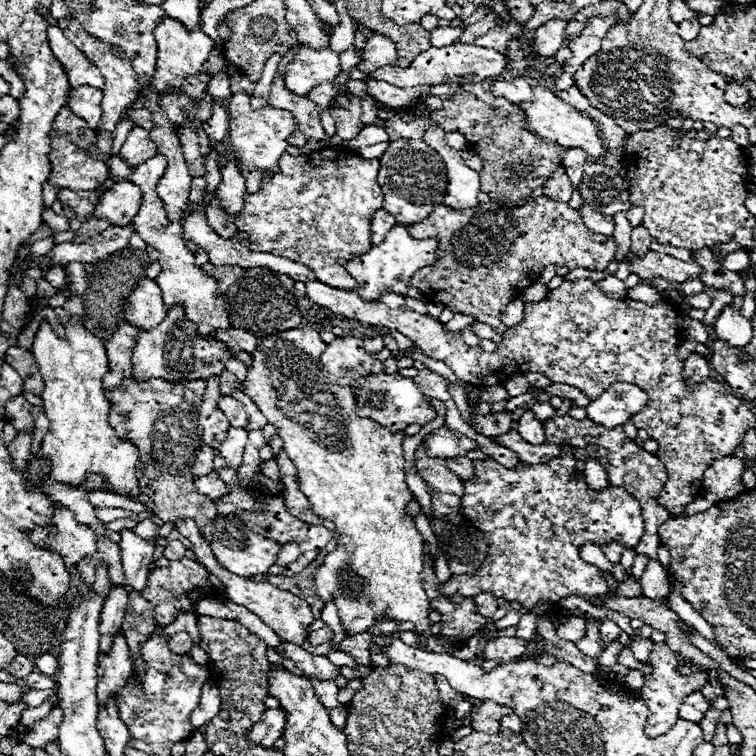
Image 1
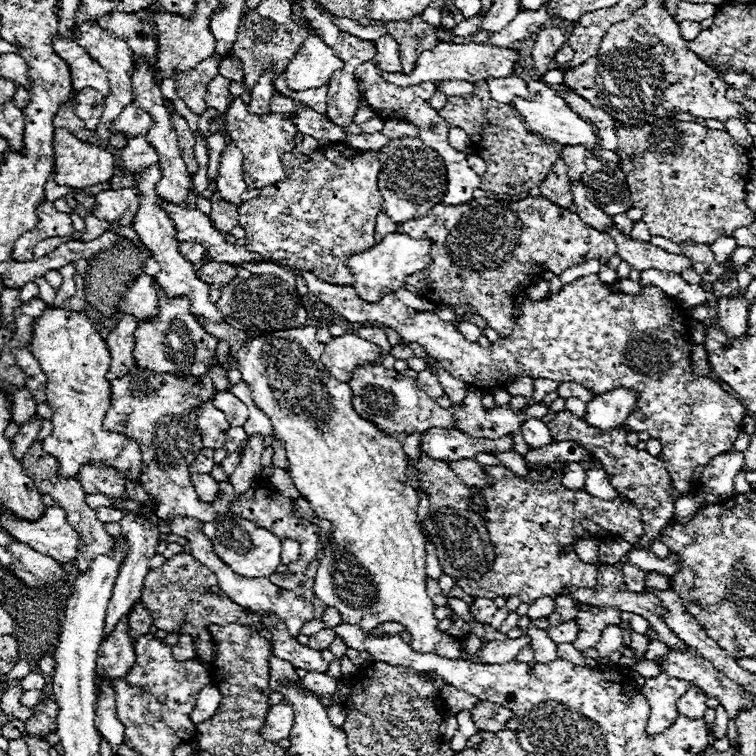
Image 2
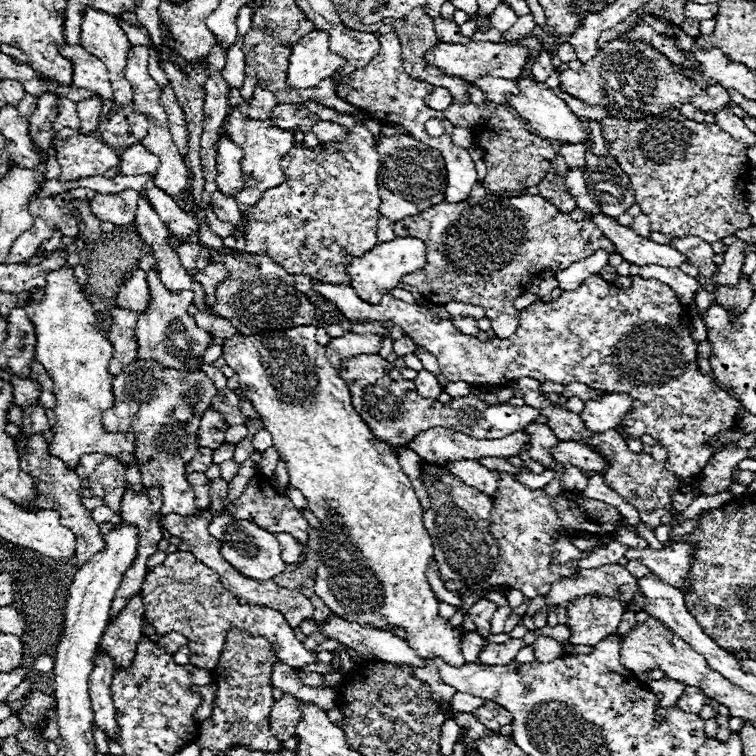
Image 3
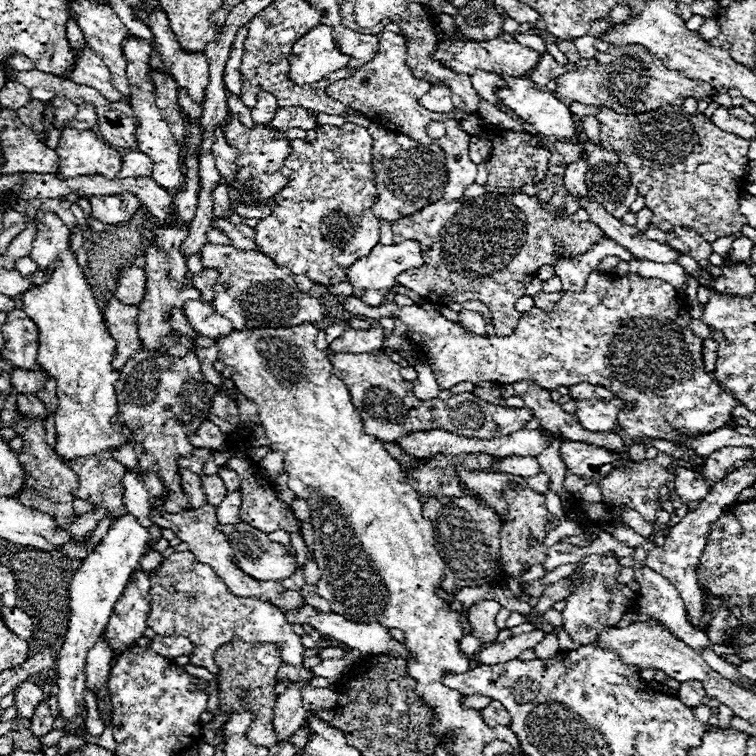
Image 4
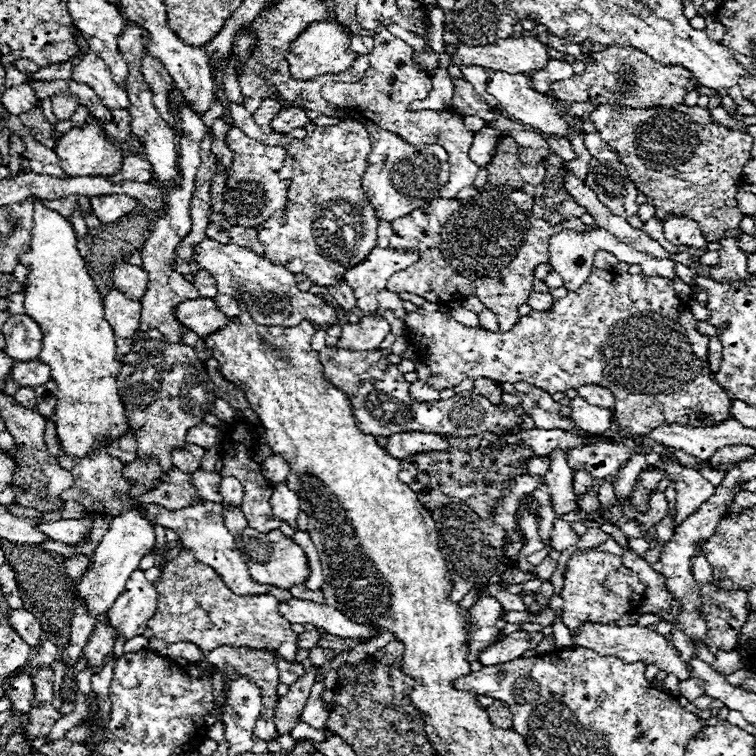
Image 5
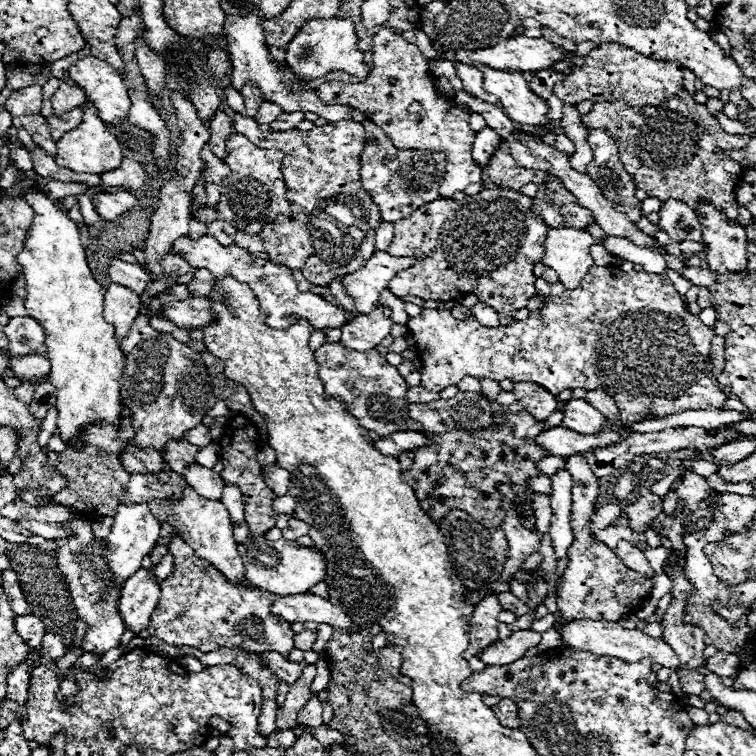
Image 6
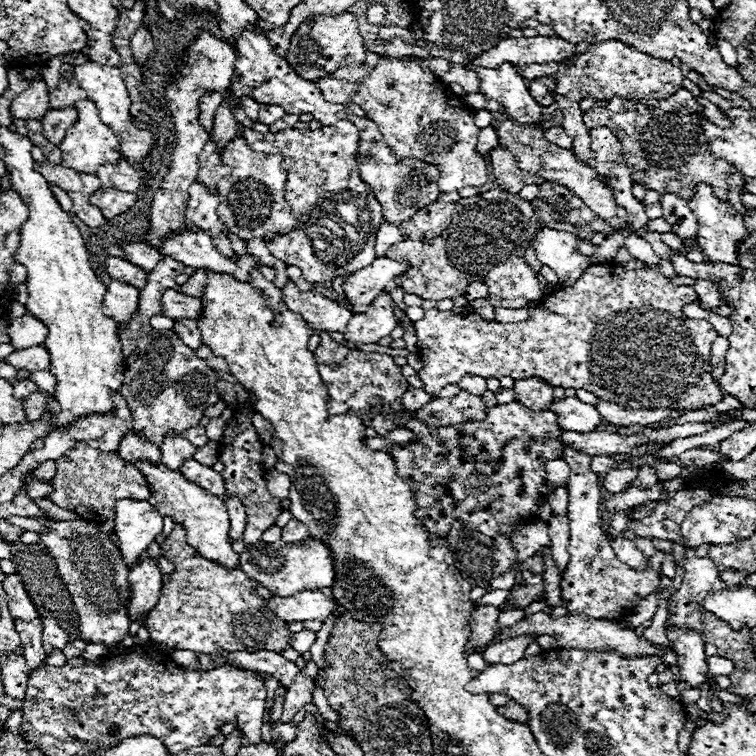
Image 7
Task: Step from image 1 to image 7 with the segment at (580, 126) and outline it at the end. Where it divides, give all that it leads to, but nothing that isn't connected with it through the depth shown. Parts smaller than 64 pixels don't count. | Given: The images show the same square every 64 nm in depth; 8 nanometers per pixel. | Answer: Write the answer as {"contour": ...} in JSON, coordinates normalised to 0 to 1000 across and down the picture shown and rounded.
{"contour":[[[661,85],[659,90],[619,87],[635,103],[635,122],[643,130],[659,132],[669,151],[688,164],[712,164],[717,140],[701,127],[693,103],[677,85]]]}

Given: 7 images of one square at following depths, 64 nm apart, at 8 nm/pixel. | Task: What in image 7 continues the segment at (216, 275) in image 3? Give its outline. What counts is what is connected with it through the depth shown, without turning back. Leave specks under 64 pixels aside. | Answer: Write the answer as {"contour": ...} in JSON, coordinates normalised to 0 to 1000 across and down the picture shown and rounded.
{"contour":[[[259,357],[241,378],[238,378],[238,386],[246,389],[246,392],[259,392],[259,394],[267,394],[267,386],[272,381],[272,362],[267,357]]]}

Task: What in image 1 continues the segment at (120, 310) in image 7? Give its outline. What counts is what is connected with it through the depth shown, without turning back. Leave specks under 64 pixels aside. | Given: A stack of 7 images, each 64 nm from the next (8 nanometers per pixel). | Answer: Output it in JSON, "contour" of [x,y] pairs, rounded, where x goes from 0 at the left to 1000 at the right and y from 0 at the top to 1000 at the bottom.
{"contour":[[[164,423],[143,450],[140,466],[143,466],[146,492],[138,497],[138,511],[143,519],[151,511],[161,508],[164,500],[175,497],[175,463],[180,458],[180,444],[183,434]]]}

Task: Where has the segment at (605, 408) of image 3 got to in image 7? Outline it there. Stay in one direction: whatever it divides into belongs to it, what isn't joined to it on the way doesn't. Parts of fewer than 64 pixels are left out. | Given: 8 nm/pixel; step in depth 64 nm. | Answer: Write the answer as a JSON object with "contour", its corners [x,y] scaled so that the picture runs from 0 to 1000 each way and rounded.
{"contour":[[[762,524],[730,529],[725,542],[730,542],[738,550],[738,563],[754,571],[770,571],[770,574],[783,571],[796,558],[794,545],[786,537],[767,532]]]}

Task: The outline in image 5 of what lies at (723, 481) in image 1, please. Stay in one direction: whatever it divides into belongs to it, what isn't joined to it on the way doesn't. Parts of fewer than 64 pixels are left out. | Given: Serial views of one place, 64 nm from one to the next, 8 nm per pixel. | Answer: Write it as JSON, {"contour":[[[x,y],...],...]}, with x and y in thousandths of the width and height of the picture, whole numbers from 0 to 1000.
{"contour":[[[976,587],[976,593],[952,593],[950,598],[944,598],[944,603],[937,608],[939,616],[950,619],[950,616],[966,616],[966,614],[976,614],[981,608],[989,608],[992,603],[997,603],[997,593],[987,590],[987,587]]]}

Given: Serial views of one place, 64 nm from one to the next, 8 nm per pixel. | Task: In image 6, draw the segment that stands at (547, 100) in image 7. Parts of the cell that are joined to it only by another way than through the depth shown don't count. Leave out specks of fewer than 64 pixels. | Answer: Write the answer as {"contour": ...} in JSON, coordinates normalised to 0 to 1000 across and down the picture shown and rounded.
{"contour":[[[755,89],[741,95],[726,91],[716,93],[712,98],[704,101],[704,106],[701,106],[701,119],[704,119],[709,127],[725,132],[725,130],[733,124],[733,111],[741,108],[741,106],[747,103],[754,95],[757,95]]]}

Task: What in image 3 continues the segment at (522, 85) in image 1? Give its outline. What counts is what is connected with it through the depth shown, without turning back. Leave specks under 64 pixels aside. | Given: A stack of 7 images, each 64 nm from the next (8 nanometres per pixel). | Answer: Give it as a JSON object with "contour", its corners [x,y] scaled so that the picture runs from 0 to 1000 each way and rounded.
{"contour":[[[638,101],[638,103],[627,106],[627,111],[643,124],[646,132],[661,135],[661,138],[669,138],[667,122],[677,122],[677,124],[685,122],[680,106],[667,106],[667,103],[656,103],[656,101]]]}

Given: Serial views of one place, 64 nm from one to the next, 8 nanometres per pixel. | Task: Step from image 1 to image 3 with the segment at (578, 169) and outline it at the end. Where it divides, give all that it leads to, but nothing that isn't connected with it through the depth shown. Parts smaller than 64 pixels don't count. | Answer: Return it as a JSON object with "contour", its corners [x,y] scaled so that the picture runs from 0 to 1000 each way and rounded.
{"contour":[[[743,190],[738,196],[738,204],[749,212],[751,222],[772,220],[772,212],[775,212],[775,190]]]}

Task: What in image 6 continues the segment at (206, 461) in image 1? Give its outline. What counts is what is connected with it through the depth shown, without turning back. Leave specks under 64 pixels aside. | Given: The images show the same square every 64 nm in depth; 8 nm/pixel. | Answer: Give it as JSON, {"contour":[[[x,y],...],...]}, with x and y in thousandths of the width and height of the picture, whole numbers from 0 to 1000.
{"contour":[[[225,582],[217,593],[217,611],[228,624],[241,627],[243,619],[257,611],[257,603],[262,598],[262,590],[251,587],[249,582]]]}

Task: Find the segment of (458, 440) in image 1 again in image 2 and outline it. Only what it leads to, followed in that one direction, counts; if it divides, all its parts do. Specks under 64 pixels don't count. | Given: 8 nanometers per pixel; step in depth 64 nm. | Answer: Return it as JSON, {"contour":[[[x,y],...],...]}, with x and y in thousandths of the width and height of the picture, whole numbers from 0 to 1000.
{"contour":[[[569,566],[563,569],[563,574],[558,574],[556,579],[556,598],[569,603],[571,608],[590,608],[590,611],[601,611],[601,608],[611,608],[611,606],[627,606],[630,601],[640,598],[640,601],[656,601],[656,598],[672,598],[680,595],[680,577],[669,577],[669,579],[656,579],[656,582],[646,582],[646,579],[622,579],[601,566]]]}

